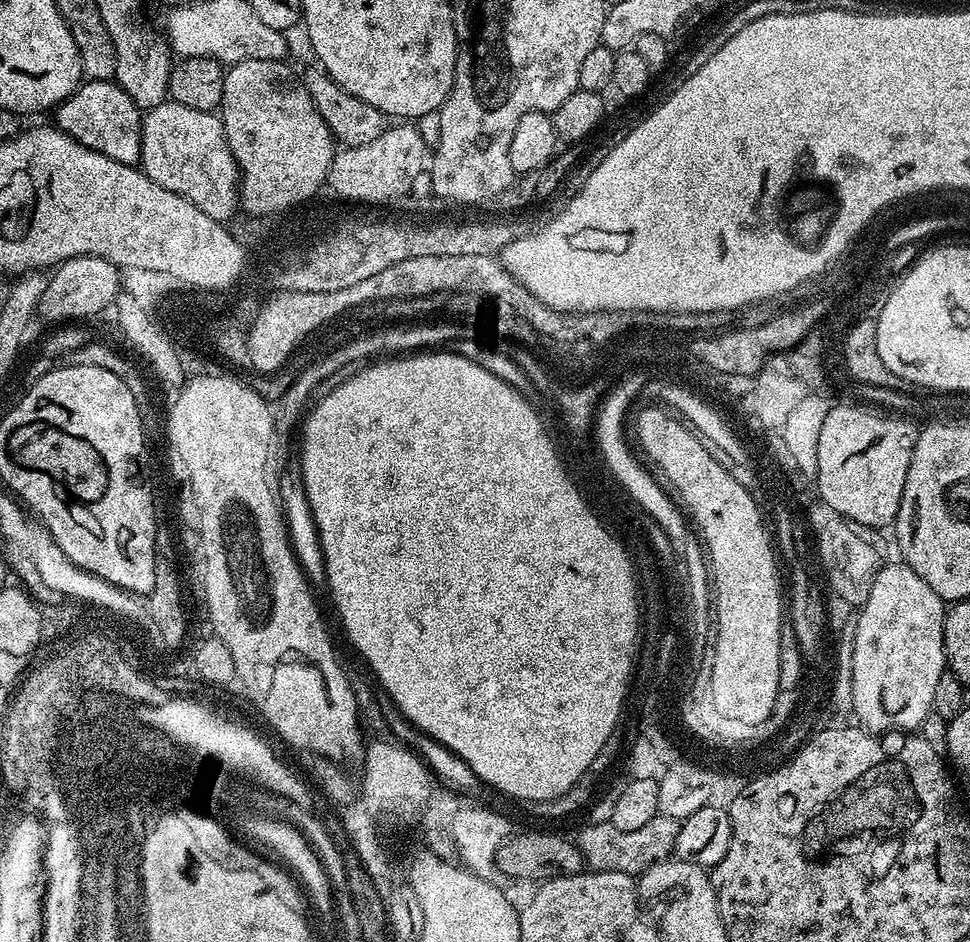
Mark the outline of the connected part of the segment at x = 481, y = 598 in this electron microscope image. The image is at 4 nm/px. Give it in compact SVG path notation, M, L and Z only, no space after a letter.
M440 352L436 356L428 356L428 360L404 360L404 364L384 364L384 368L372 368L372 372L364 372L360 380L352 380L352 384L337 383L333 388L333 392L326 393L317 402L316 409L309 414L308 421L304 424L304 445L300 448L298 459L306 498L316 520L317 534L320 536L321 550L324 553L326 588L332 591L336 612L340 615L353 646L368 659L373 674L380 679L380 684L384 687L381 689L400 707L404 717L440 744L445 744L453 754L461 756L470 766L470 770L474 770L474 774L478 774L480 781L487 787L489 784L490 787L497 788L508 796L517 796L524 802L552 800L556 796L566 794L572 787L579 785L587 767L598 757L611 732L621 723L620 711L626 708L621 696L624 687L633 679L632 663L636 660L636 643L642 636L642 632L634 632L634 618L630 616L628 620L628 616L618 616L618 604L614 604L614 574L622 558L622 554L616 549L616 543L613 543L608 533L604 532L605 526L592 518L588 508L581 504L580 496L573 491L572 484L565 479L556 456L553 456L552 445L548 442L548 437L544 436L544 431L541 431L540 424L537 424L536 416L529 411L528 405L524 404L516 393L508 391L504 384L500 384L498 377L482 366L464 364L464 360L456 360L456 356L444 356Z

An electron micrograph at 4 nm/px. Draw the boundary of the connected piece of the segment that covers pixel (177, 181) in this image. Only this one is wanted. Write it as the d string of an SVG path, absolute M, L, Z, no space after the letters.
M171 98L147 109L140 125L140 164L158 186L184 196L210 218L228 222L238 212L241 171L228 145L224 122L216 112L190 110Z

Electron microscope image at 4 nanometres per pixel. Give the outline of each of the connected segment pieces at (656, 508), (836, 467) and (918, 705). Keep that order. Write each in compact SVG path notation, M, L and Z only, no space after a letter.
M609 395L607 399L599 405L598 415L595 419L594 440L598 445L599 455L603 457L604 465L612 472L612 476L617 484L620 484L633 502L636 503L654 523L666 532L674 545L678 542L678 538L686 538L688 542L698 542L693 529L690 527L689 521L686 519L685 513L678 507L677 501L673 499L672 496L664 500L668 495L665 485L661 483L655 475L652 477L651 474L632 457L632 452L628 449L627 442L624 441L626 426L614 426L614 418L626 418L626 416L618 416L617 404L619 401L619 397Z
M856 404L845 405L826 417L825 433L818 442L818 486L824 488L826 500L839 506L849 518L855 518L864 528L881 530L887 524L889 527L898 514L902 490L906 486L906 470L910 470L910 458L916 445L918 428L908 420L899 420L896 414L867 410L867 407Z
M912 568L906 570L906 606L900 606L898 618L890 630L884 630L888 640L874 640L874 648L856 654L855 698L852 712L869 732L911 733L932 712L934 686L946 671L943 624L946 611L941 600Z

